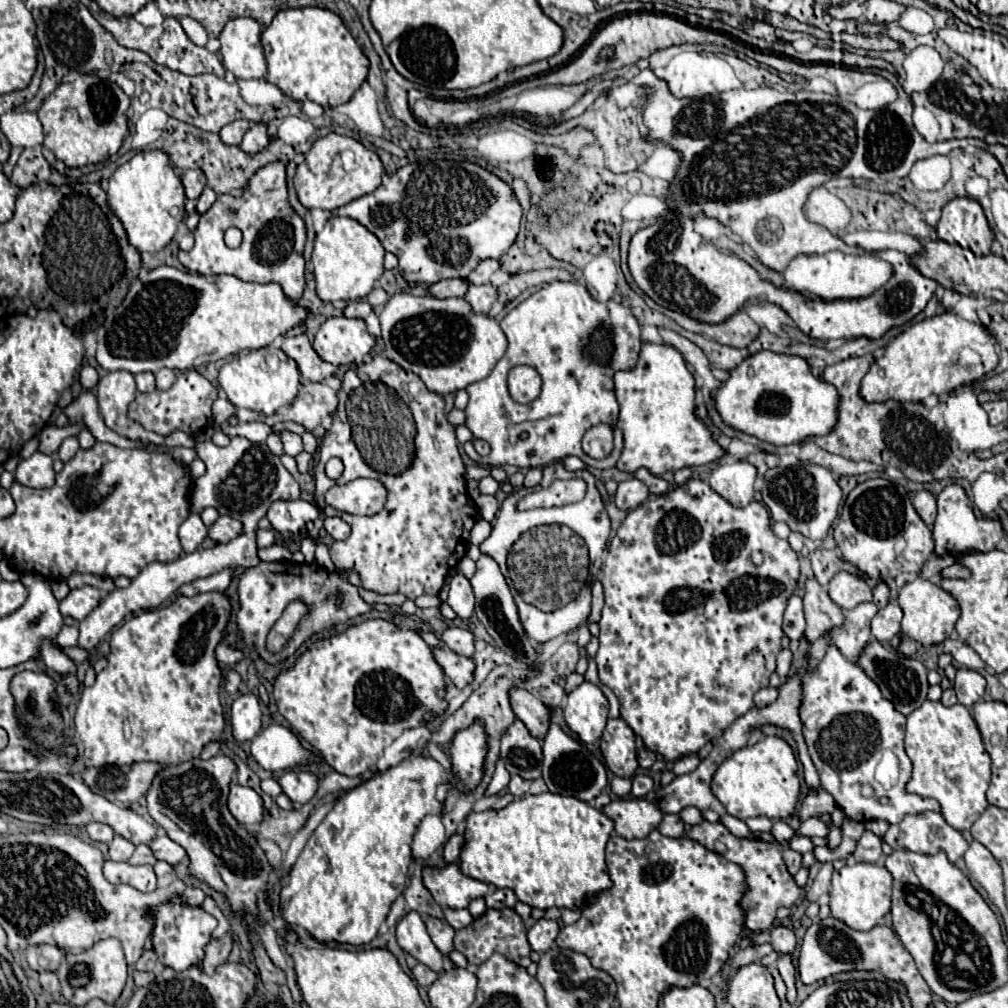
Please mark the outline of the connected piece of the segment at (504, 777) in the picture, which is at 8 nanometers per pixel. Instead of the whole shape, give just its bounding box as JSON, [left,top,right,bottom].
[485,758,509,796]

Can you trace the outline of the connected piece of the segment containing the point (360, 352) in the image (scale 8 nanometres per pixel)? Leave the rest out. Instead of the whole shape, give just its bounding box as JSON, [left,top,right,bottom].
[313,316,375,364]

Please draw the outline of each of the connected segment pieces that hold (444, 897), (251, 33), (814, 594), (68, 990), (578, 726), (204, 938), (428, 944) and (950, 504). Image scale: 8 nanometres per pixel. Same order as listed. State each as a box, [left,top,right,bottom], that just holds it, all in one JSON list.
[[423,862,489,908],[221,18,267,80],[803,578,843,642],[57,938,127,1006],[565,682,609,742],[147,896,217,972],[397,912,443,972],[933,484,1005,556]]

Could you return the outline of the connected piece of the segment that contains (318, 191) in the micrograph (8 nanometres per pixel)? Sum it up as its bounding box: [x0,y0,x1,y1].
[295,134,385,210]

